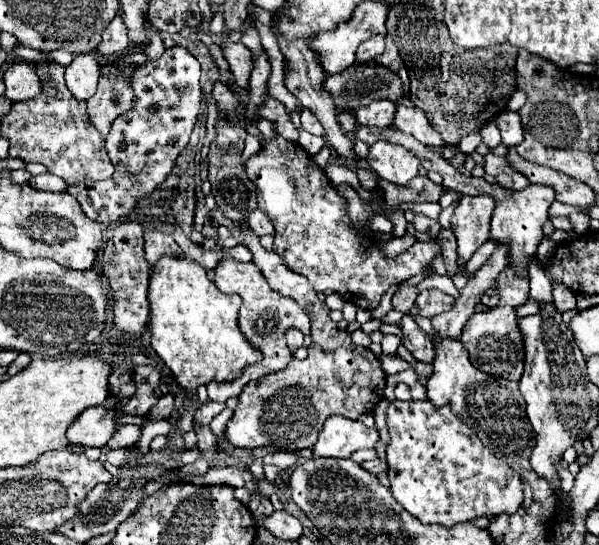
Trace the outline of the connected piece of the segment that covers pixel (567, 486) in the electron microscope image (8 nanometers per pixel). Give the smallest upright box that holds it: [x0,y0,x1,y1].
[556,462,575,493]

